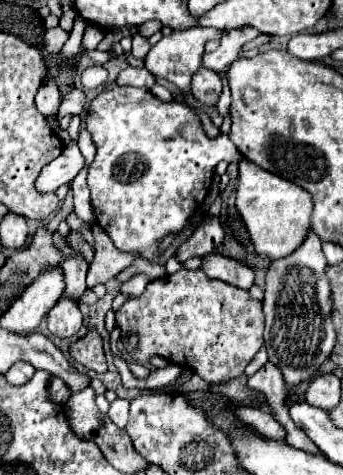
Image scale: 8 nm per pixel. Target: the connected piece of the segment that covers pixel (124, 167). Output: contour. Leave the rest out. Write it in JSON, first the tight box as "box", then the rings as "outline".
{"box":[88,86,236,262],"outline":[[[116,86],[112,90],[104,90],[90,104],[88,130],[96,144],[96,158],[88,168],[94,216],[118,250],[140,254],[148,262],[160,258],[158,244],[168,234],[182,232],[196,208],[202,206],[212,186],[216,164],[222,160],[230,162],[236,156],[236,146],[230,138],[212,140],[206,136],[202,120],[192,106],[176,100],[162,102],[146,88]]]}

